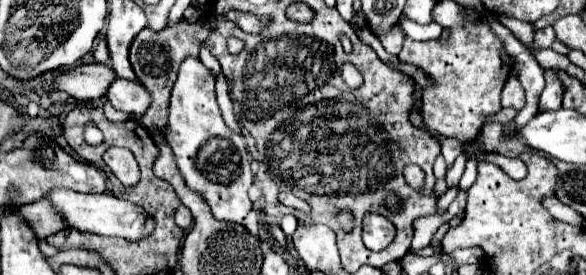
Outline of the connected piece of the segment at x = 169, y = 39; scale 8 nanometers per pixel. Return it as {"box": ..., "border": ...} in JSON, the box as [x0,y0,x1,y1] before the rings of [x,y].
{"box":[130,17,216,133],"border":[[[184,17],[170,29],[164,31],[152,31],[152,29],[142,29],[132,45],[130,45],[130,63],[132,69],[138,77],[138,81],[148,87],[150,95],[152,95],[152,107],[148,109],[148,113],[140,119],[140,123],[150,131],[150,133],[164,133],[168,127],[168,103],[170,103],[170,91],[172,85],[176,81],[178,75],[178,67],[180,63],[188,57],[188,55],[198,55],[200,45],[208,39],[208,35],[212,33],[212,27],[216,23],[210,21],[196,21],[196,23],[188,23]]]}

